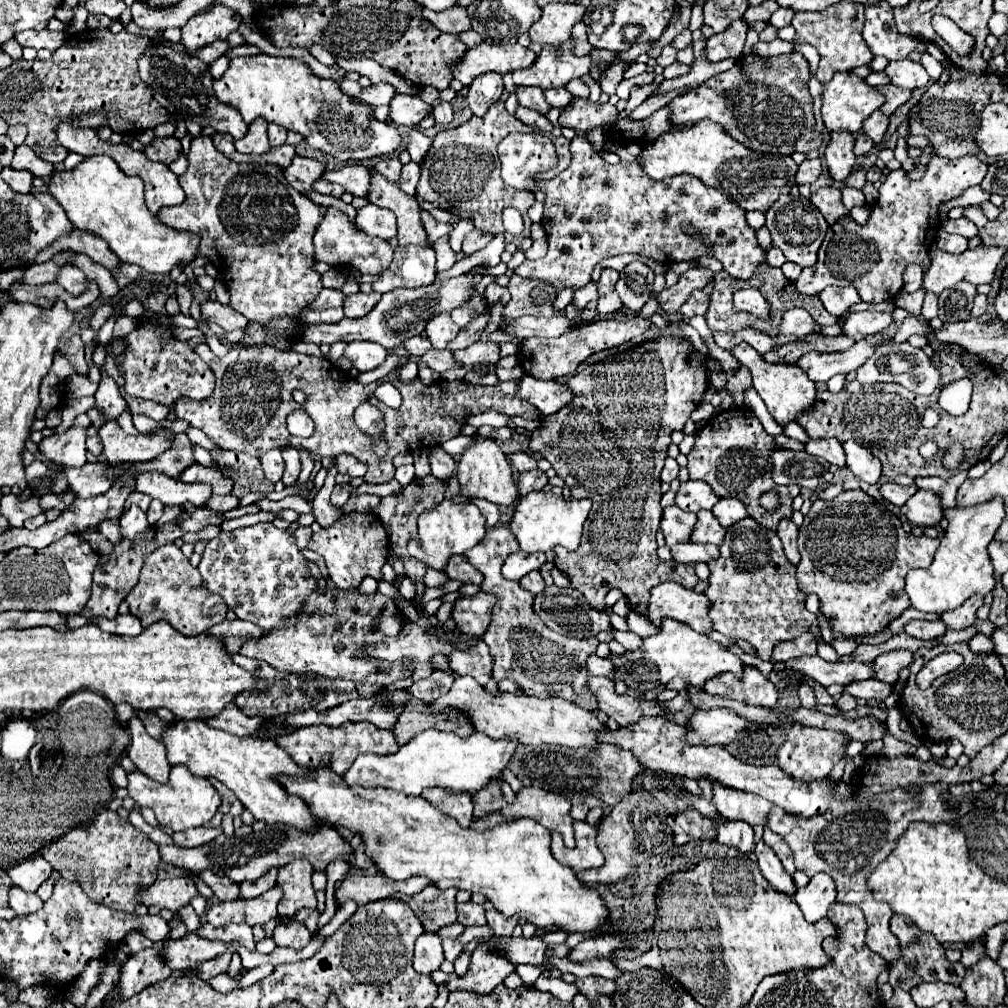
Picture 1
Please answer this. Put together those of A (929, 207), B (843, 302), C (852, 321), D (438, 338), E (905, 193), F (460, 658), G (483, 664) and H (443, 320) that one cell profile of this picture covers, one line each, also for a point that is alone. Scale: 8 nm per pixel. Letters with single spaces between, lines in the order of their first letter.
A E
B
C
D H
F G

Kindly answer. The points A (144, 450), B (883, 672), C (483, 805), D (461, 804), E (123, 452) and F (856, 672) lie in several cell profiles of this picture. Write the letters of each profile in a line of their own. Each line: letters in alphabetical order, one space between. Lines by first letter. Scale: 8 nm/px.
A E
B
C
D
F

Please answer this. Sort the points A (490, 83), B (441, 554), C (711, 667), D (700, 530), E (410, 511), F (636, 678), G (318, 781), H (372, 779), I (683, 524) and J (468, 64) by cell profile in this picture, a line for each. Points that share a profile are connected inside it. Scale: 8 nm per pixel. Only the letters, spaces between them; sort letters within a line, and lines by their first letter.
A
B
C F
D
E
G
H
I
J

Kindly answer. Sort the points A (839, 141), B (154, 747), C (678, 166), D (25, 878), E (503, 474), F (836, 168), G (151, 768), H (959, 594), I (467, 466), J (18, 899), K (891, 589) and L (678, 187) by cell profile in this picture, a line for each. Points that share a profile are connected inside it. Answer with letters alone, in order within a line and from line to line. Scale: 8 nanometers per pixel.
A F
B G
C
D
E I
H
J
K
L

